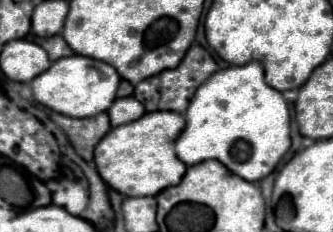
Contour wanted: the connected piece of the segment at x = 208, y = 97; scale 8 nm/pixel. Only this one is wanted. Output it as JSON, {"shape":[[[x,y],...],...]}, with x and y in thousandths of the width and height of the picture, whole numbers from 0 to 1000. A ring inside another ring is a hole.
{"shape":[[[778,267],[652,302],[574,422],[556,517],[562,543],[526,621],[526,655],[550,707],[580,716],[646,681],[748,784],[772,784],[820,741],[874,629],[868,457],[844,397],[796,353]]]}

